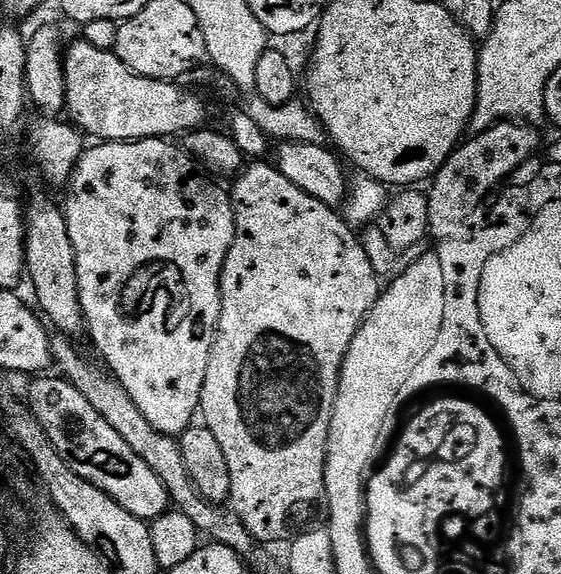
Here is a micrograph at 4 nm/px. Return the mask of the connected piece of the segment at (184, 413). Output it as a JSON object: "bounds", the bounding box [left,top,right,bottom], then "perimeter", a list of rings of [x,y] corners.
{"bounds":[63,137,235,437],"perimeter":[[[152,137],[142,141],[106,141],[94,146],[94,149],[86,148],[77,160],[73,176],[69,178],[64,190],[66,193],[65,201],[63,200],[71,247],[75,247],[79,299],[87,333],[88,336],[93,336],[93,345],[101,352],[100,360],[107,366],[108,372],[117,378],[127,395],[131,395],[135,407],[143,411],[143,419],[147,419],[147,423],[151,423],[155,431],[163,431],[169,437],[177,437],[194,424],[193,416],[198,416],[201,407],[201,388],[205,382],[207,363],[213,350],[213,338],[217,336],[217,324],[221,318],[221,272],[227,251],[235,239],[233,199],[226,190],[224,193],[217,186],[220,184],[216,180],[199,171],[193,157],[172,140]]]}

